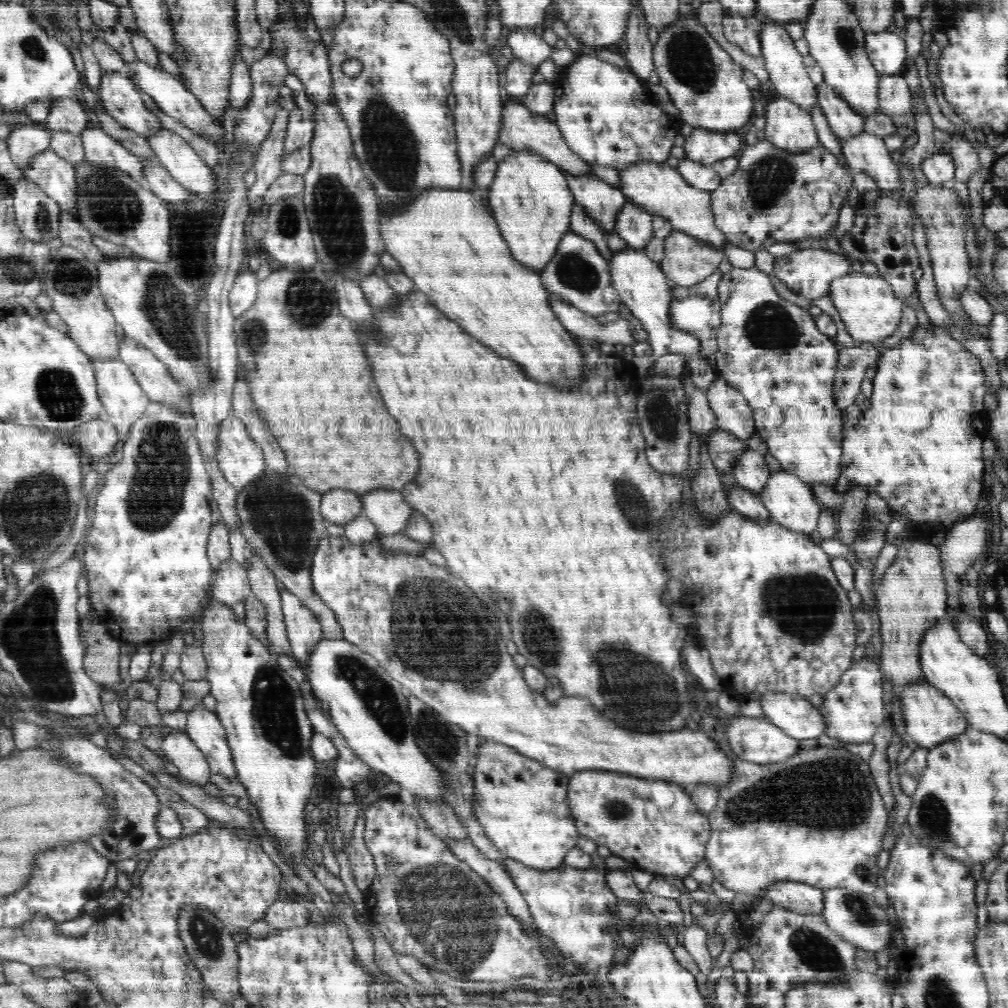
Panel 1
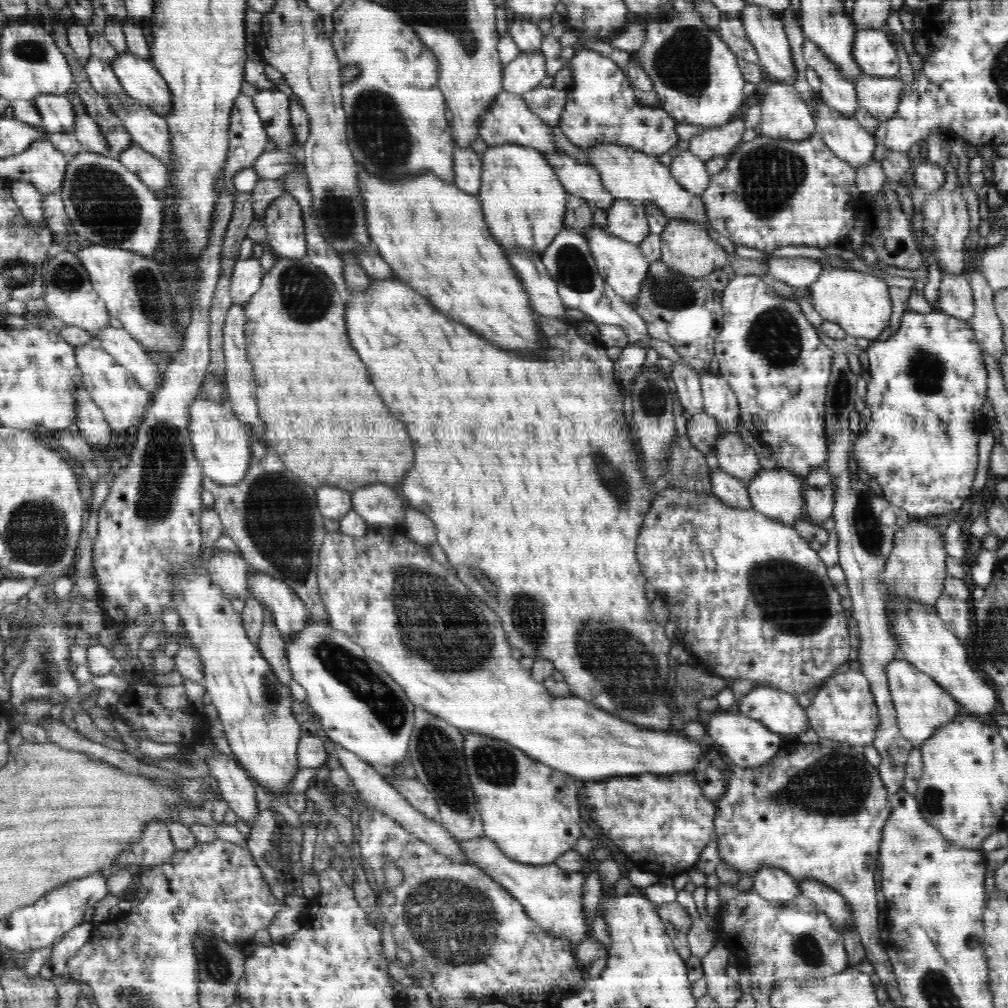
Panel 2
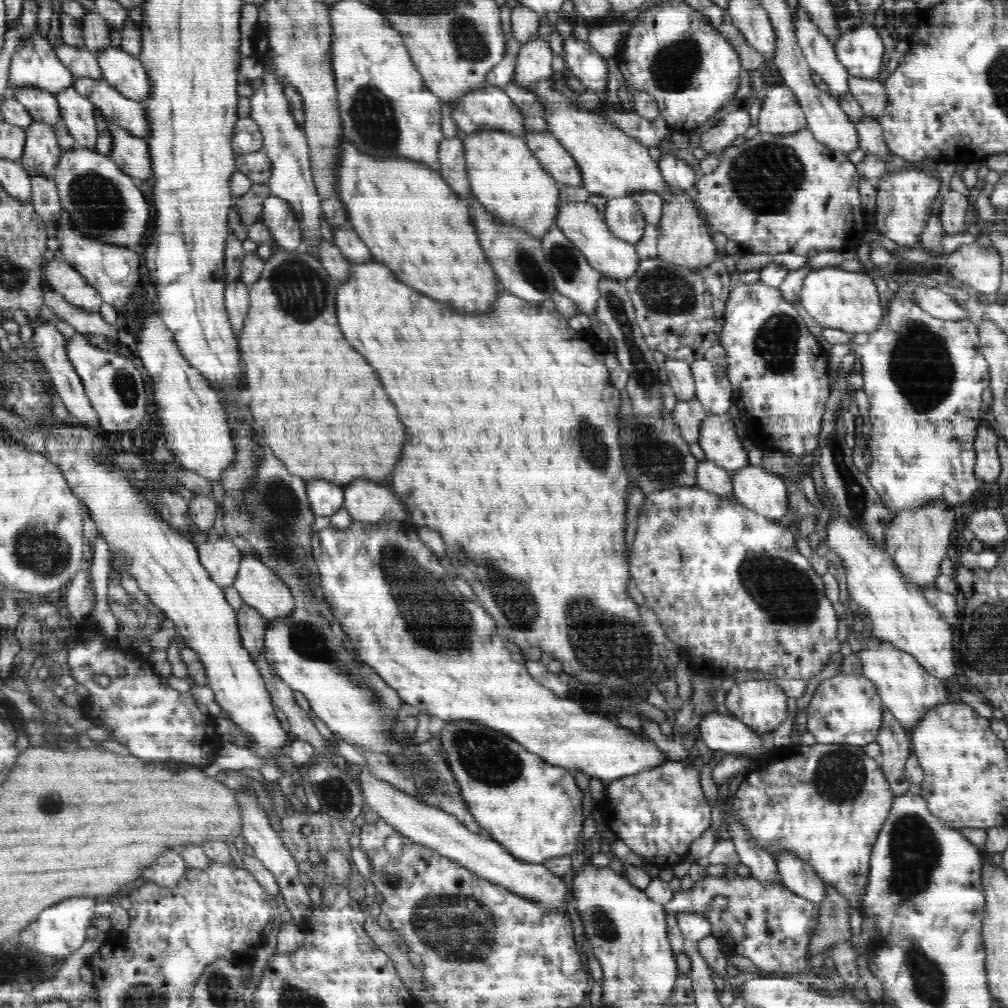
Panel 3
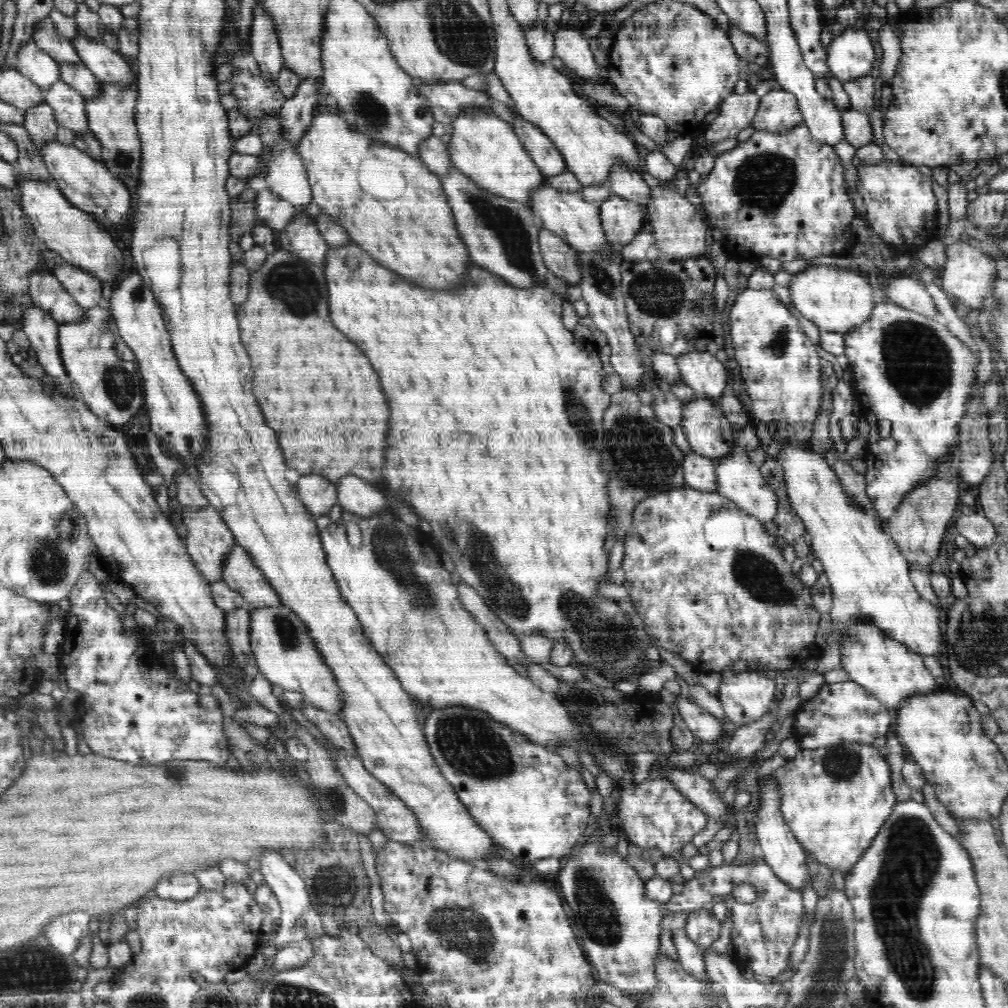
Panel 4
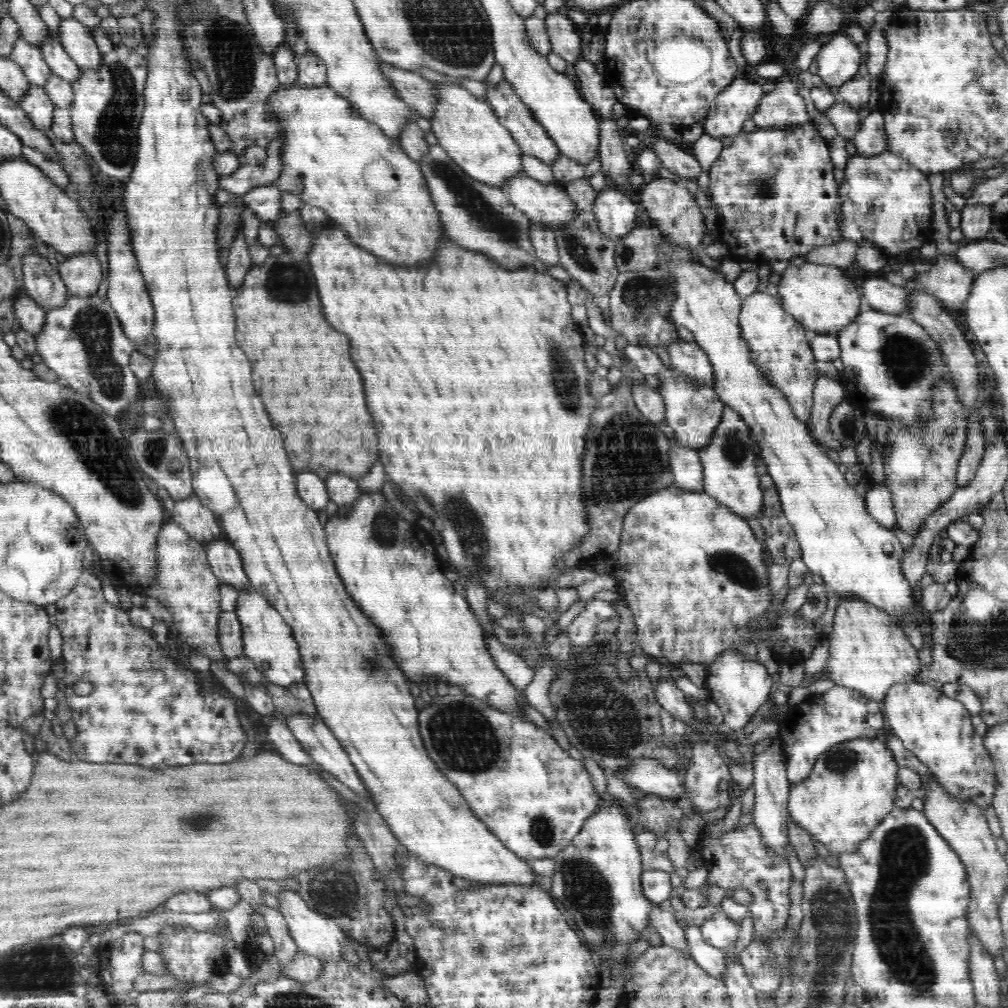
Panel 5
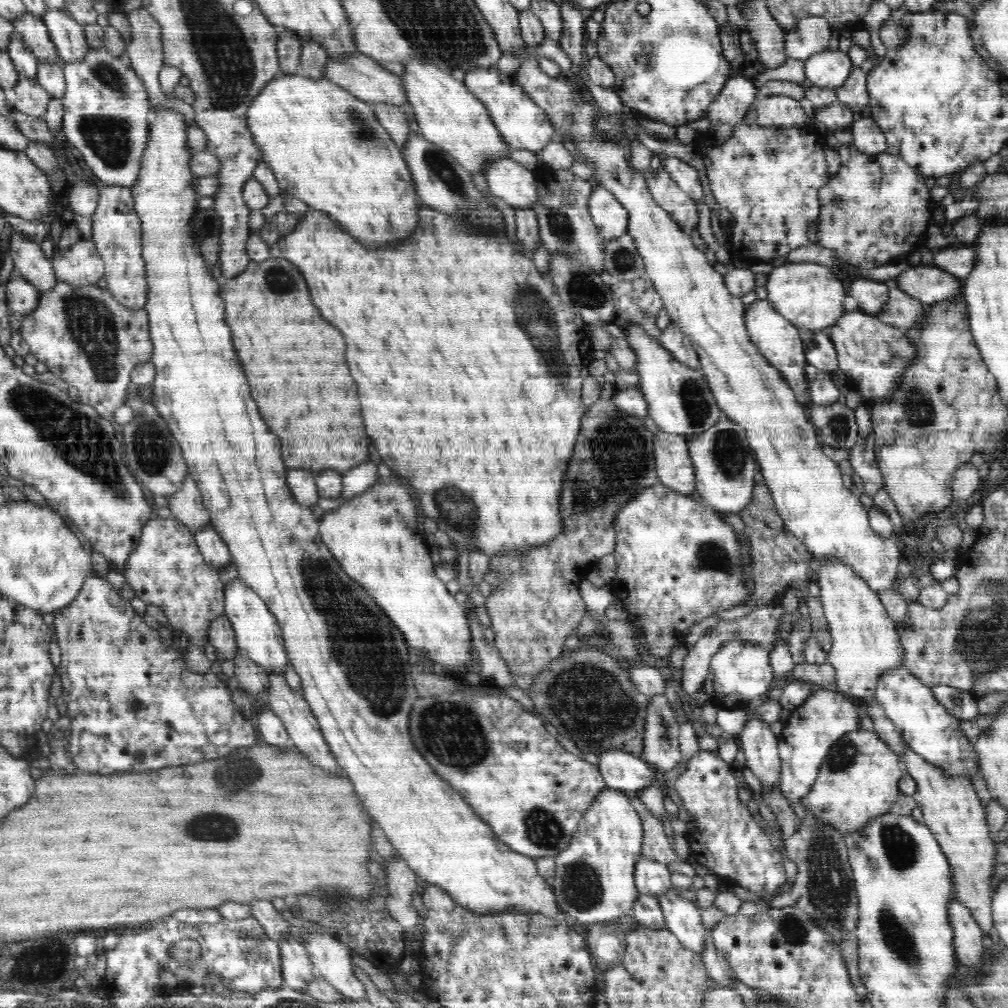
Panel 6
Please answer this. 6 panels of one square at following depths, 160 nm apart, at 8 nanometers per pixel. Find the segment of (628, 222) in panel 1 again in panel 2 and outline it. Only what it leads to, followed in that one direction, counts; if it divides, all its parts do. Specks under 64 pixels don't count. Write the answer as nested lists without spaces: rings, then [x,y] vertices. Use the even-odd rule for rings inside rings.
[[[616,199],[606,214],[607,231],[617,238],[636,245],[651,234],[645,208],[641,204]]]

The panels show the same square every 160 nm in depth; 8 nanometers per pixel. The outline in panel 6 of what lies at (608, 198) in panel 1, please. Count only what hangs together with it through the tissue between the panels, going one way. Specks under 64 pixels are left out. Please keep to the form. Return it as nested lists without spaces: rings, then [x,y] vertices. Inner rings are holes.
[[[496,65],[489,69],[472,69],[465,73],[463,83],[484,103],[509,150],[526,149],[537,153],[554,139],[548,115],[524,92],[515,75],[504,74]]]

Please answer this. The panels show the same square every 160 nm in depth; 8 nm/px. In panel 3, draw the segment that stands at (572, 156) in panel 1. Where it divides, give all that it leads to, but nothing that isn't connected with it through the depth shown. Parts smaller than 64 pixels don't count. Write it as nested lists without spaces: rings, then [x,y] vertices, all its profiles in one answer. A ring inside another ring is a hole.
[[[490,86],[471,90],[467,95],[460,97],[450,110],[450,118],[456,122],[460,133],[464,133],[466,136],[478,133],[482,129],[490,129],[491,131],[506,131],[524,137],[526,133],[530,132],[524,129],[522,116],[524,114],[515,107],[512,99],[502,87]]]

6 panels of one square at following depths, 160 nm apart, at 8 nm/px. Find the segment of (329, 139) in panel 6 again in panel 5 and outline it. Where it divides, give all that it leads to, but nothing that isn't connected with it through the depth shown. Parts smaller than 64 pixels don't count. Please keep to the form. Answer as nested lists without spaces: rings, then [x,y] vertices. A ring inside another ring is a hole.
[[[297,82],[286,86],[280,85],[275,90],[275,93],[272,93],[267,98],[265,109],[269,110],[277,118],[279,136],[283,138],[280,179],[274,182],[274,185],[280,191],[286,191],[294,196],[298,196],[305,204],[324,209],[331,222],[334,220],[338,224],[338,226],[336,224],[332,225],[336,228],[342,228],[344,232],[348,232],[348,236],[352,238],[352,242],[356,242],[364,250],[376,254],[378,258],[386,258],[386,262],[390,262],[390,264],[408,264],[408,266],[414,266],[414,264],[428,262],[436,254],[436,248],[434,246],[438,244],[438,240],[442,236],[440,234],[442,232],[442,224],[438,222],[440,215],[438,215],[434,201],[432,201],[432,195],[430,195],[430,191],[428,190],[428,184],[422,174],[419,162],[412,160],[404,152],[404,149],[399,143],[394,142],[394,139],[384,134],[380,126],[373,122],[368,122],[364,117],[361,117],[360,114],[356,113],[356,110],[352,109],[350,103],[342,95],[338,94],[327,84],[308,88],[298,85]]]

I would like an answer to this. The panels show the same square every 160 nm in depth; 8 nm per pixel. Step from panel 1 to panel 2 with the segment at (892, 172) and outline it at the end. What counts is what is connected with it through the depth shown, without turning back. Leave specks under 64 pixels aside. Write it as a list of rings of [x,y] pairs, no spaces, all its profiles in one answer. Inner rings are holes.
[[[818,96],[813,108],[815,133],[838,158],[854,168],[876,160],[876,137],[854,117],[844,117],[830,109]]]

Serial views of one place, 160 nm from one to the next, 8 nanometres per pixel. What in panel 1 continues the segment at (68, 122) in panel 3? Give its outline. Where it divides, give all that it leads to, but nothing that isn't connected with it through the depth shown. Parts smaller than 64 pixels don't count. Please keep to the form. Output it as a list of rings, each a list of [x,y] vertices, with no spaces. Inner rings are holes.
[[[90,123],[81,133],[85,148],[84,161],[120,170],[134,177],[142,185],[142,158],[126,150],[117,140],[106,134],[97,123]]]

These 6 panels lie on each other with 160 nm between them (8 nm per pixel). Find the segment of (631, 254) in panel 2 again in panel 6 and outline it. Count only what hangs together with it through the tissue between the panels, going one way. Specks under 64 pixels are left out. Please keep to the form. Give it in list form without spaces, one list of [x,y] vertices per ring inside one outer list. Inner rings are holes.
[[[512,157],[491,160],[483,175],[492,195],[516,210],[532,210],[532,206],[538,204],[541,185],[534,178],[534,172],[516,163]]]

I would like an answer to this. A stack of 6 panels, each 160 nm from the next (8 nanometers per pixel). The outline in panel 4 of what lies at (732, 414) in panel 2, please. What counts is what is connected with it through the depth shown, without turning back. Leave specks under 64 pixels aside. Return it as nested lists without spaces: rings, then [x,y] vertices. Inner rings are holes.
[[[710,350],[694,351],[675,357],[682,382],[696,394],[720,399],[726,386],[727,371]]]

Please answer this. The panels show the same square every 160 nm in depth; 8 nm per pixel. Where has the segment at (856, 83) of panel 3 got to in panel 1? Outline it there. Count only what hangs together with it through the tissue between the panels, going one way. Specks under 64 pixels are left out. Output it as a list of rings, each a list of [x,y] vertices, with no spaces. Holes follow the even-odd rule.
[[[902,74],[879,75],[878,84],[877,102],[880,112],[890,116],[897,127],[906,126],[915,129],[916,117],[912,113],[914,94]]]

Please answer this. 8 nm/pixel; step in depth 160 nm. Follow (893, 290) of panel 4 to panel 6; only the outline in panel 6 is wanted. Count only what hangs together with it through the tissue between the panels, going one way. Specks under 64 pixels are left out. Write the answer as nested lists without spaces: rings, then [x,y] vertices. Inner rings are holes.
[[[862,278],[851,284],[847,297],[856,310],[875,314],[886,304],[888,293],[884,282]]]

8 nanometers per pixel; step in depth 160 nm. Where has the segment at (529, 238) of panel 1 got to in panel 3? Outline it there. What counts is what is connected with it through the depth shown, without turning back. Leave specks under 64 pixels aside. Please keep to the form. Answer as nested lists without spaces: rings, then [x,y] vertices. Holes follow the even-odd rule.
[[[482,129],[463,137],[463,157],[471,194],[499,222],[518,226],[540,240],[556,224],[561,202],[560,184],[543,169],[528,148],[525,137]]]

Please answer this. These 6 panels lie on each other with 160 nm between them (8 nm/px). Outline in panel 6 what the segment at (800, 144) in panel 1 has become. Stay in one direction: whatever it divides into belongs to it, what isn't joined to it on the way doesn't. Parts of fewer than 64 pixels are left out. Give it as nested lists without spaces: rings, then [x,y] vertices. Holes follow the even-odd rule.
[[[786,94],[760,96],[755,102],[756,123],[760,126],[802,126],[810,119],[800,103]]]

